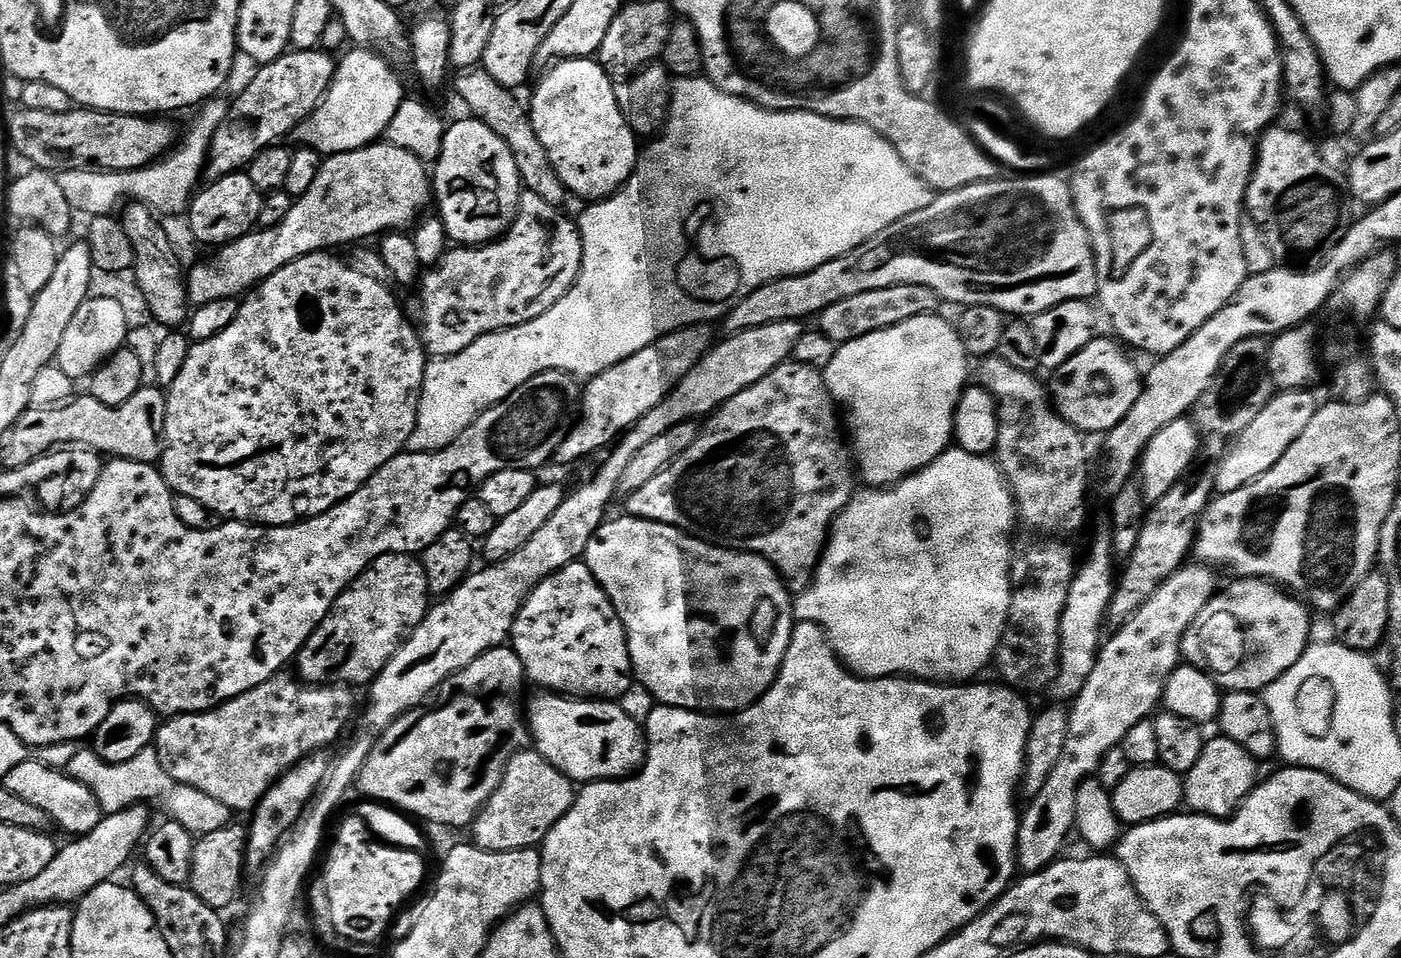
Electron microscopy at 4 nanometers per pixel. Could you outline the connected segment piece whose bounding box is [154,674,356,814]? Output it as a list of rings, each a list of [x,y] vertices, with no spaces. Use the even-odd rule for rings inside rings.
[[[277,674],[269,678],[266,682],[262,682],[262,686],[258,686],[254,690],[250,690],[246,694],[242,694],[238,698],[234,698],[230,702],[220,704],[217,708],[212,708],[209,712],[187,712],[184,716],[174,716],[165,719],[163,723],[156,729],[156,739],[154,747],[157,750],[158,759],[162,764],[162,769],[166,770],[166,774],[176,780],[179,784],[187,784],[189,788],[197,788],[202,794],[208,794],[210,798],[217,799],[222,806],[232,809],[233,813],[245,814],[251,813],[259,804],[260,799],[272,788],[280,777],[286,775],[300,761],[305,760],[307,756],[311,756],[314,752],[327,749],[327,744],[332,744],[344,732],[344,727],[348,724],[348,719],[352,716],[352,711],[356,708],[356,700],[352,697],[353,689],[348,686],[309,686],[299,679],[284,676],[288,674]]]

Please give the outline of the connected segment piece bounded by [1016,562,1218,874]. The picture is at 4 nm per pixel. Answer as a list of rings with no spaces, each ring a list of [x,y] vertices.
[[[1198,562],[1185,563],[1148,599],[1146,606],[1142,606],[1142,610],[1138,610],[1138,614],[1126,622],[1126,626],[1115,629],[1112,637],[1103,641],[1100,655],[1096,657],[1094,674],[1090,674],[1086,686],[1071,701],[1064,756],[1058,758],[1058,766],[1054,766],[1052,776],[1046,778],[1046,786],[1042,786],[1042,790],[1038,790],[1038,794],[1027,801],[1028,809],[1025,807],[1020,817],[1016,862],[1021,873],[1040,872],[1056,863],[1063,853],[1060,851],[1068,835],[1073,835],[1076,826],[1078,790],[1099,773],[1102,758],[1106,758],[1110,750],[1123,745],[1126,734],[1130,734],[1130,726],[1138,726],[1138,722],[1149,719],[1161,707],[1168,676],[1182,660],[1186,630],[1190,630],[1194,618],[1198,618],[1198,614],[1202,614],[1202,610],[1206,610],[1208,603],[1218,595],[1215,575],[1217,573],[1211,567]]]

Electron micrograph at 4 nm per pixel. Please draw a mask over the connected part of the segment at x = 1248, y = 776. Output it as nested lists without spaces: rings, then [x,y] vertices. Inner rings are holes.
[[[1219,734],[1213,735],[1202,750],[1202,758],[1194,762],[1194,770],[1183,777],[1184,804],[1197,816],[1213,816],[1216,820],[1226,820],[1236,814],[1236,809],[1243,804],[1252,789],[1258,783],[1256,757],[1249,754],[1238,742]]]

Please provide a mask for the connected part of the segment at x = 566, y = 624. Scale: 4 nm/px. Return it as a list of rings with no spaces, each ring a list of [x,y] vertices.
[[[568,564],[554,575],[547,576],[520,607],[512,627],[510,647],[516,651],[524,667],[525,677],[541,689],[572,698],[618,698],[626,694],[634,682],[628,635],[602,586],[587,564]]]

